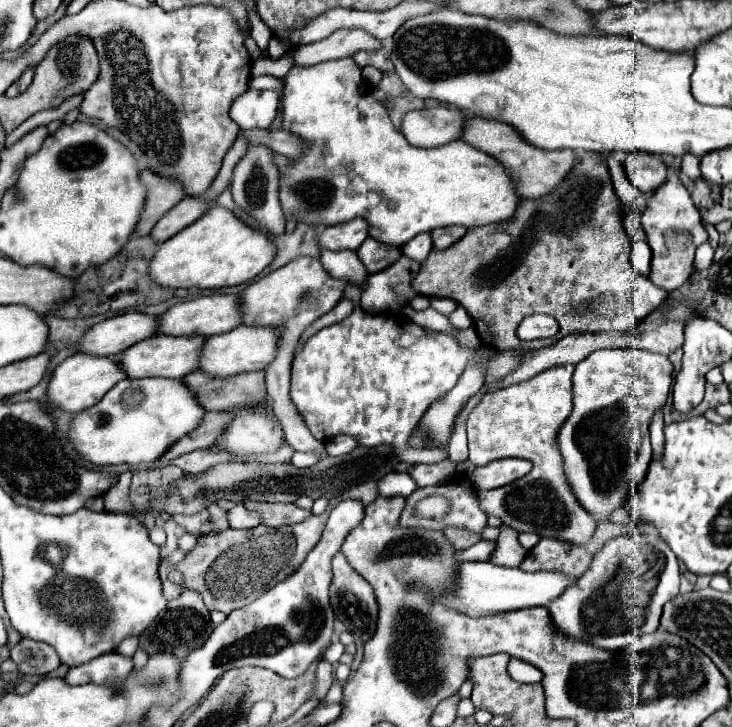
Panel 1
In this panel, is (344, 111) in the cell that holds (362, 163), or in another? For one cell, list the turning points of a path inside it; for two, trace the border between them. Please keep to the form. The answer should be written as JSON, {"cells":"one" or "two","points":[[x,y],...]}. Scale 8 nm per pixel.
{"cells":"one","points":[[347,147]]}

